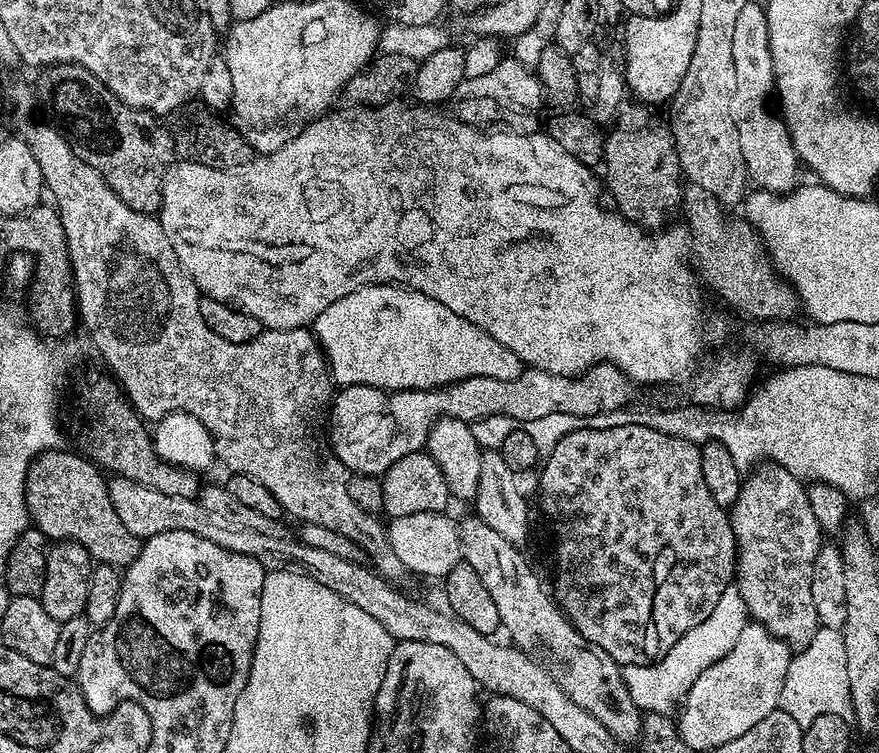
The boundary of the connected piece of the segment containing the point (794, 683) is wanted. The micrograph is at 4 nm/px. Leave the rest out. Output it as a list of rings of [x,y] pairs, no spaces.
[[[817,628],[808,645],[793,655],[782,686],[779,711],[790,714],[794,722],[806,726],[822,714],[838,714],[851,721],[850,678],[846,674],[846,642],[839,628]]]

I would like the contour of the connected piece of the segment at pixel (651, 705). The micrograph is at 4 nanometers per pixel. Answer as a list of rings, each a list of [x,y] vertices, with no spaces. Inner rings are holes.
[[[722,602],[714,606],[706,622],[678,638],[678,642],[674,642],[674,646],[670,646],[670,650],[655,664],[623,665],[626,690],[630,690],[630,698],[634,698],[641,713],[671,713],[683,701],[698,674],[702,674],[702,670],[721,660],[732,649],[734,642],[738,642],[738,634],[742,634],[744,625],[750,620],[748,607],[743,602],[728,603]]]

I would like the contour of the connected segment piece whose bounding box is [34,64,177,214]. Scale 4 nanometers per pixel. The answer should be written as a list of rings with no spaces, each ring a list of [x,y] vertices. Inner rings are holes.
[[[54,64],[45,67],[41,71],[40,77],[34,83],[34,92],[44,103],[44,108],[48,111],[47,119],[59,130],[70,142],[74,154],[86,162],[86,166],[94,166],[98,174],[130,206],[130,210],[138,210],[149,214],[159,213],[160,210],[160,187],[164,184],[164,176],[168,169],[172,167],[177,159],[176,147],[172,141],[172,134],[167,123],[161,122],[150,112],[142,109],[129,108],[128,105],[120,101],[103,82],[80,65],[74,64]]]

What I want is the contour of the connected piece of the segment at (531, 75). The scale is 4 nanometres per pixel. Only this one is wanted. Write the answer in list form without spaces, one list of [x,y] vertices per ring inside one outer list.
[[[504,58],[498,66],[482,77],[470,77],[454,90],[450,101],[451,115],[481,130],[499,126],[517,134],[532,134],[540,124],[540,111],[545,111],[546,101],[540,80],[531,67],[513,58]]]

